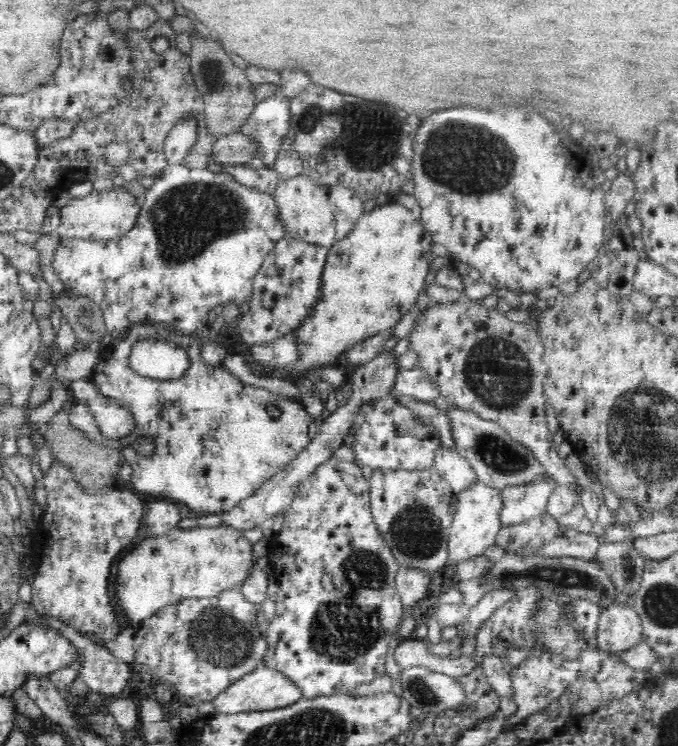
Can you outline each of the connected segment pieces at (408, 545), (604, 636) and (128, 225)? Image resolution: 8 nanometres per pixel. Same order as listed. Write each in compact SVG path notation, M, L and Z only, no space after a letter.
M432 466L426 470L375 470L368 481L372 520L399 566L429 573L446 566L456 494L445 477Z
M631 603L605 606L598 621L596 648L607 653L629 650L642 641L642 621Z
M126 187L112 188L105 192L92 191L84 198L72 198L61 208L61 222L57 230L62 239L84 241L116 241L136 225L141 204Z

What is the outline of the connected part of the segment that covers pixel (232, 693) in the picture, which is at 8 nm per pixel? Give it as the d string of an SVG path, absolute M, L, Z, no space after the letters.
M267 667L258 668L246 674L241 680L233 682L212 700L217 713L239 714L245 711L275 710L277 707L288 707L302 699L300 689L284 674Z

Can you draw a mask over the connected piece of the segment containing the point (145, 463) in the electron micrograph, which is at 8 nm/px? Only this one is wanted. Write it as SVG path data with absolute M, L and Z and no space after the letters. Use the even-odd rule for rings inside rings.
M134 325L125 336L113 340L108 348L100 351L92 379L102 394L113 398L121 407L131 412L134 428L122 439L106 439L97 426L94 415L80 402L74 402L69 414L72 427L84 433L91 446L115 447L122 452L127 473L126 485L136 493L172 498L176 503L186 504L186 508L194 510L198 516L226 512L244 498L252 496L256 489L262 486L262 482L274 476L279 470L284 470L310 442L308 425L314 417L306 412L299 400L291 400L265 388L244 384L227 369L210 365L202 358L198 337L183 337L175 331L170 332L165 326ZM143 340L172 342L182 347L192 366L178 380L156 380L140 376L129 365L129 357L132 346ZM267 404L275 405L281 411L281 415L278 418L268 415ZM141 437L150 437L155 445L154 452L149 456L139 455L138 451L131 447ZM207 437L218 443L216 454L204 445L203 441Z

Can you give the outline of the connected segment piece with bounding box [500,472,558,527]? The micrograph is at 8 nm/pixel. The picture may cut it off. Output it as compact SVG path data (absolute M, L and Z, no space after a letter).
M544 472L542 478L532 482L503 488L503 510L500 513L503 526L517 525L541 514L556 485L556 479Z

